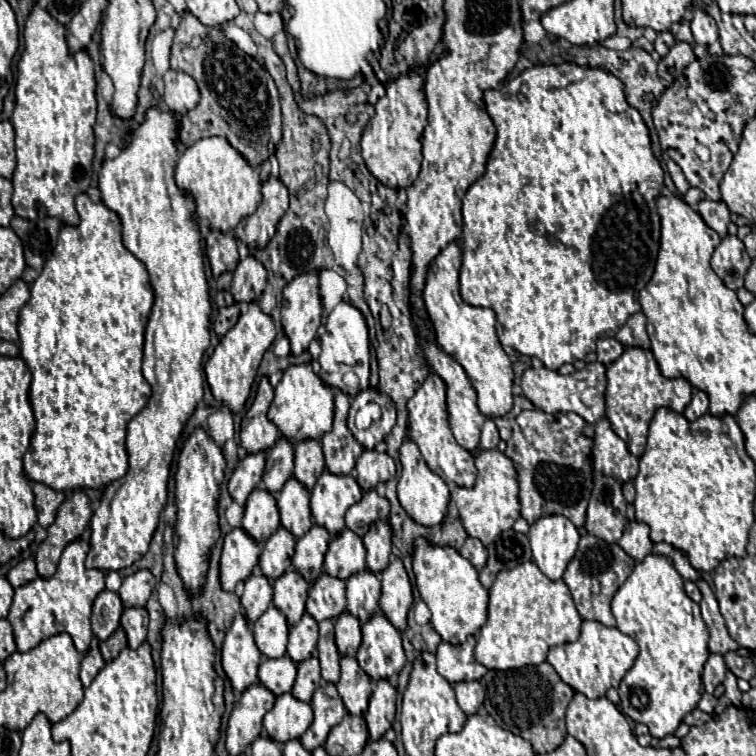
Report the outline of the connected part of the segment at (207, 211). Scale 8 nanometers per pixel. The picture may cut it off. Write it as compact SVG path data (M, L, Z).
M222 136L200 138L182 152L176 164L176 184L194 196L198 218L210 220L210 226L220 232L232 232L262 200L262 182L256 168Z

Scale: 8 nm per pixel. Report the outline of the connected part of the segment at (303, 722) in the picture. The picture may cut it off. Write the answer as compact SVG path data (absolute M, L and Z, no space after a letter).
M292 694L276 698L274 708L264 716L266 736L278 744L298 740L312 724L312 708L306 702L296 700Z

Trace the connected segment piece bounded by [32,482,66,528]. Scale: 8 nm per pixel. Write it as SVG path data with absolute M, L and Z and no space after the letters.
M34 482L32 490L34 490L34 498L36 498L34 506L38 512L38 524L42 528L48 528L54 522L54 508L58 508L58 504L62 504L62 500L66 496L64 496L64 492L52 490L40 482Z

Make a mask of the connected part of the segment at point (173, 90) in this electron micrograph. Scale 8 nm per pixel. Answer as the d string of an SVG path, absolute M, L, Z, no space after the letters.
M168 70L164 74L162 98L176 114L184 114L198 104L200 92L192 76L188 76L182 70Z

